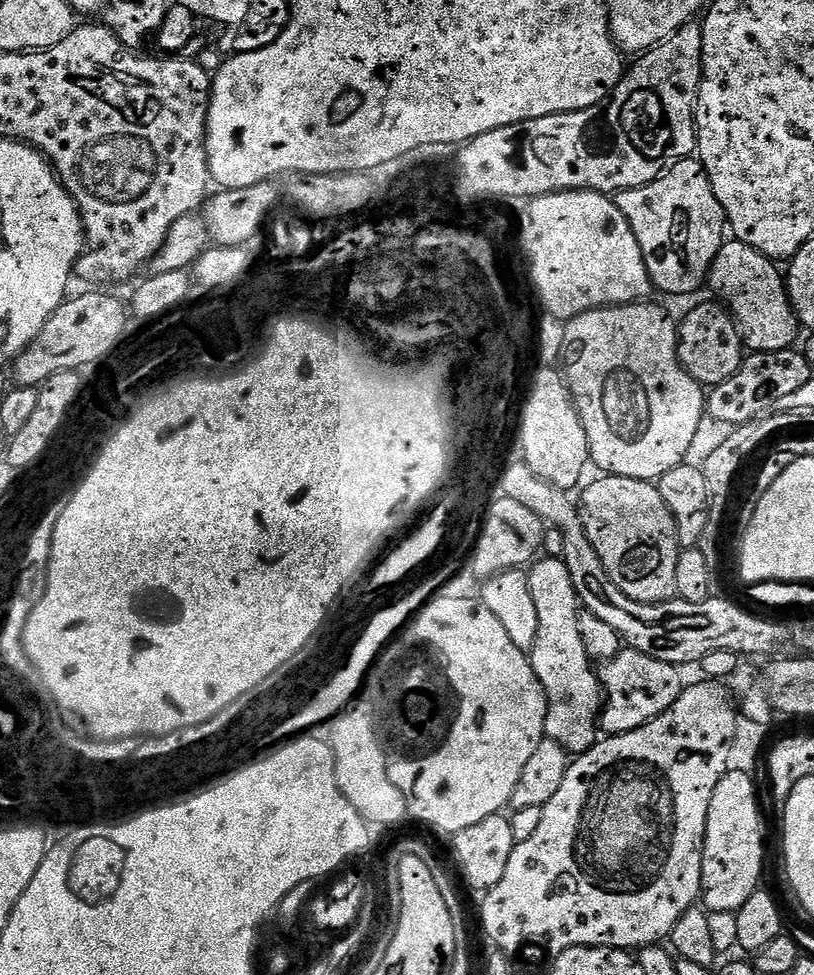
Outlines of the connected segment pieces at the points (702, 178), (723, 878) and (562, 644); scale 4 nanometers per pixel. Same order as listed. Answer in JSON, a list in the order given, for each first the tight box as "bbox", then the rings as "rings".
[{"bbox":[614,159,726,296],"rings":[[[699,159],[677,160],[654,182],[617,192],[614,199],[618,210],[622,210],[622,214],[630,222],[634,238],[638,238],[638,246],[642,250],[642,258],[646,262],[653,289],[660,291],[661,288],[668,296],[688,296],[700,287],[705,287],[714,258],[726,243],[726,221],[718,198],[714,198],[710,178]]]},{"bbox":[700,771,764,913],"rings":[[[729,771],[718,782],[718,786],[714,790],[714,798],[710,798],[710,814],[706,818],[706,838],[704,839],[704,853],[702,854],[702,886],[700,887],[700,900],[709,913],[739,912],[740,908],[746,906],[749,898],[761,887],[760,875],[764,872],[764,820],[760,817],[760,804],[756,801],[756,784],[752,779],[753,777],[749,773]]]},{"bbox":[527,555,604,754],"rings":[[[545,555],[537,559],[527,569],[530,582],[530,594],[534,598],[534,607],[538,610],[538,638],[534,638],[534,646],[530,653],[532,669],[546,694],[548,709],[546,710],[546,726],[542,729],[545,737],[558,746],[562,746],[570,754],[588,752],[596,745],[601,735],[600,713],[604,707],[602,680],[592,669],[593,657],[586,654],[586,646],[582,646],[582,637],[578,635],[578,618],[581,614],[580,599],[574,594],[574,582],[570,582],[570,570],[566,570],[563,559]]]}]

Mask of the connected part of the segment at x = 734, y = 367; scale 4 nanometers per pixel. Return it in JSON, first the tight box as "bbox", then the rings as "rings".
{"bbox":[676,303,746,386],"rings":[[[723,303],[700,304],[692,308],[678,324],[678,339],[676,349],[680,355],[682,366],[701,386],[711,386],[726,382],[740,368],[746,349],[744,340],[736,325],[732,313],[724,307]]]}

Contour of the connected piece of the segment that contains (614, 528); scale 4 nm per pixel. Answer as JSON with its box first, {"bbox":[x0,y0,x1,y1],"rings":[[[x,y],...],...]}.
{"bbox":[578,476,682,604],"rings":[[[621,476],[599,477],[578,496],[580,521],[594,546],[606,574],[630,598],[643,604],[661,604],[676,596],[674,569],[682,551],[676,537],[676,523],[662,502],[655,483]]]}

